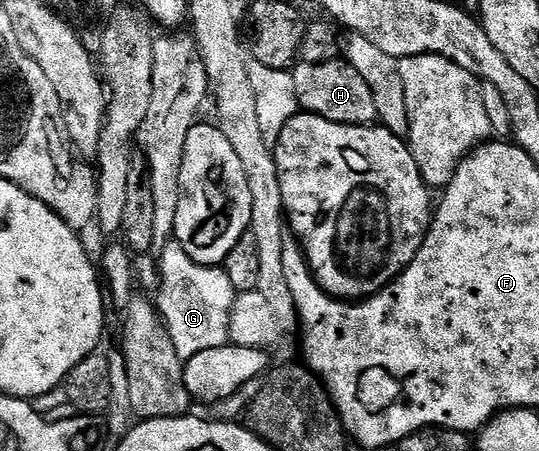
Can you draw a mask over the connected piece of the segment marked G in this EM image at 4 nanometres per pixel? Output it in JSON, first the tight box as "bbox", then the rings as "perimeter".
{"bbox":[156,239,236,361],"perimeter":[[[175,239],[161,246],[160,289],[156,307],[182,361],[227,344],[229,315],[236,292],[222,267],[206,267],[194,262]]]}

